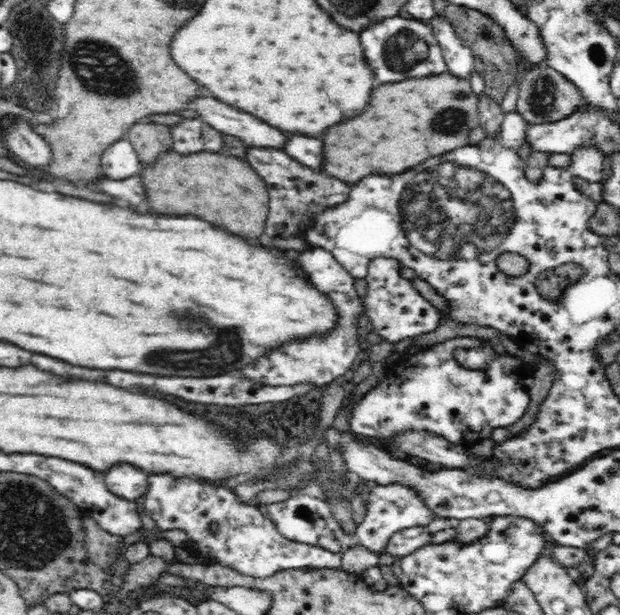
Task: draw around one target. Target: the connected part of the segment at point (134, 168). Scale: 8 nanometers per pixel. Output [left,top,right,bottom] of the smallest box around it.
[100,138,142,180]

